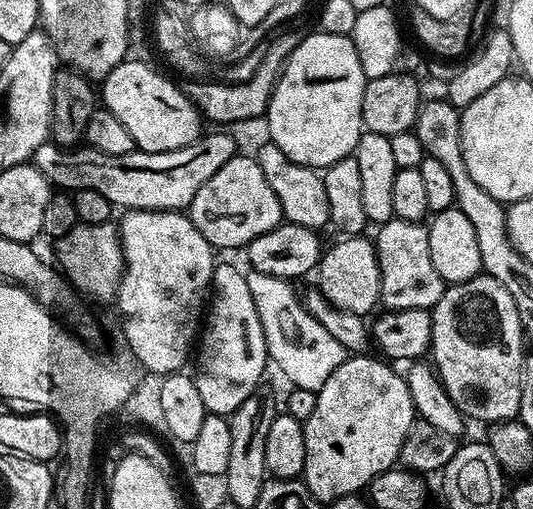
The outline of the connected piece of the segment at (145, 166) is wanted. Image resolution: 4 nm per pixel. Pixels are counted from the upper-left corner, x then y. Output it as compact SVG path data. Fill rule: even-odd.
M204 133L196 142L185 148L177 148L169 152L145 152L134 149L130 154L109 156L100 150L93 150L83 144L78 148L60 146L54 140L48 140L37 148L33 165L50 180L52 187L63 192L74 192L81 188L93 188L93 192L101 192L112 207L123 206L129 210L178 210L186 211L191 205L193 196L197 196L197 188L233 157L236 157L235 142L230 133Z

